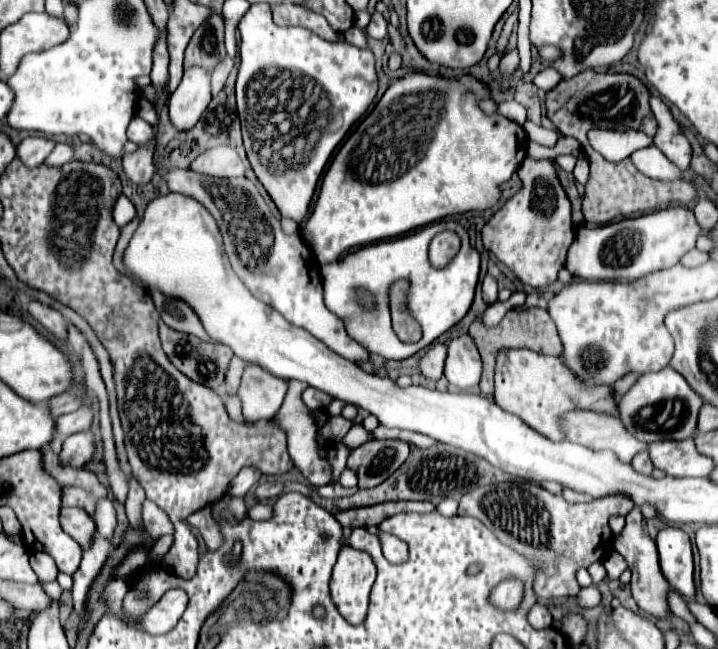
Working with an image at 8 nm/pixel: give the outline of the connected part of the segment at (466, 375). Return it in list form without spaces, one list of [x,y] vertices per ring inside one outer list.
[[[469,334],[453,338],[447,344],[445,378],[461,390],[471,390],[479,384],[481,358],[479,358],[477,346]]]

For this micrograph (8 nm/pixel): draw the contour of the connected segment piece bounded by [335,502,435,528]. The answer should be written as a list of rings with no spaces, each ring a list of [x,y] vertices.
[[[383,502],[367,508],[351,508],[343,512],[335,512],[335,518],[345,528],[365,528],[365,526],[377,526],[389,516],[395,516],[399,512],[433,512],[435,506],[432,502]]]

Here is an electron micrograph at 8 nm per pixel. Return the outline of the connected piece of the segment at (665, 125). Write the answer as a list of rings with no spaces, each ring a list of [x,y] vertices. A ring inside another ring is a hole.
[[[653,96],[651,98],[651,110],[653,110],[653,114],[655,114],[657,122],[659,122],[659,128],[657,128],[657,134],[655,134],[653,144],[679,170],[687,170],[689,168],[689,162],[691,162],[691,144],[685,138],[685,134],[679,130],[679,124],[673,118],[669,106],[661,98]]]

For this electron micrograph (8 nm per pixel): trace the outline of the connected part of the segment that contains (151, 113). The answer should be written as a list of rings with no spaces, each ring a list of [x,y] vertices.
[[[141,98],[141,100],[139,100],[137,116],[143,118],[143,120],[147,120],[151,126],[157,126],[157,124],[159,124],[159,116],[155,114],[155,108],[151,106],[151,102],[147,102],[147,98]]]

